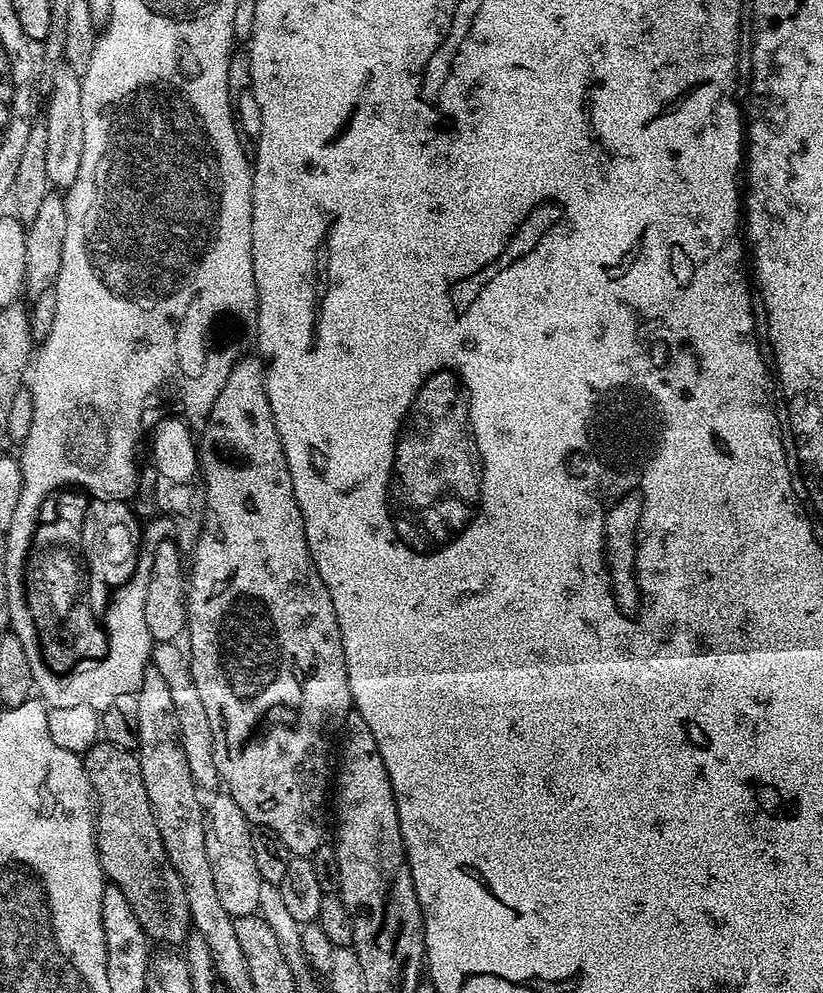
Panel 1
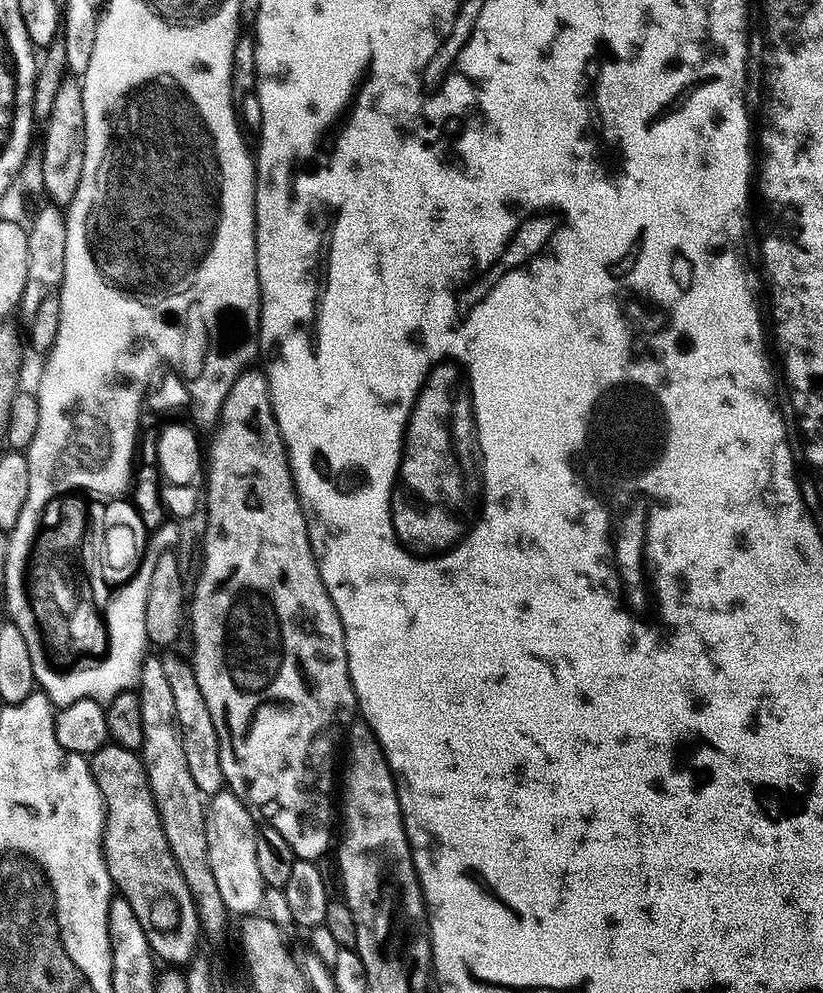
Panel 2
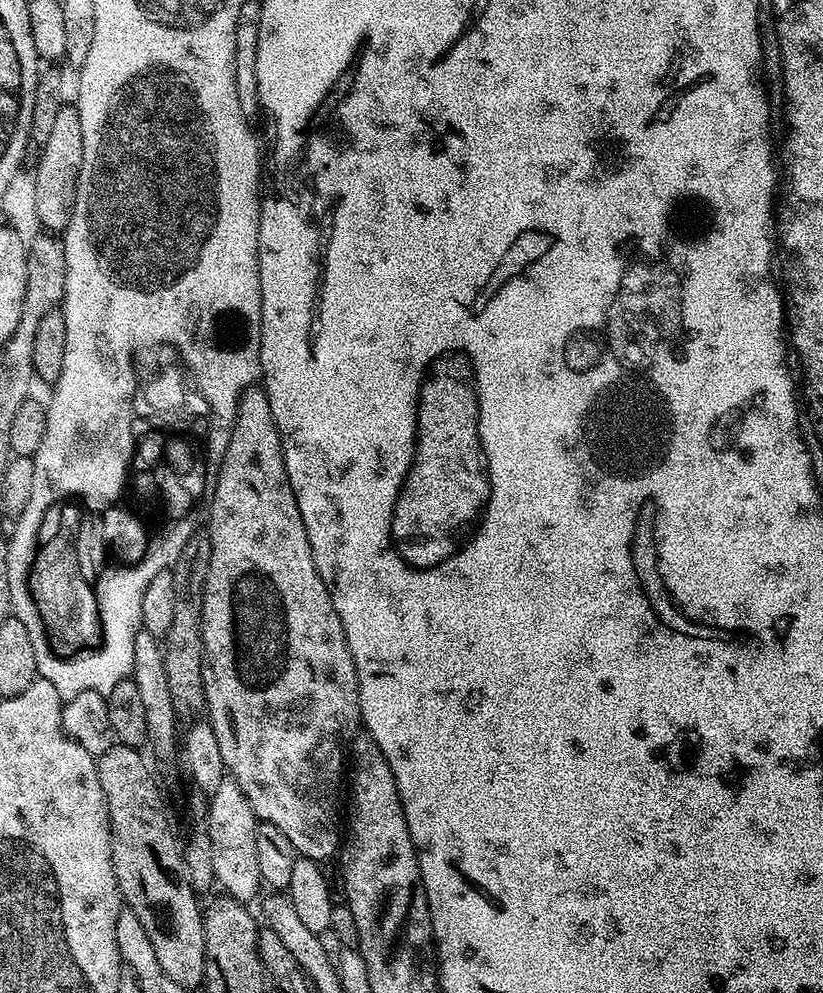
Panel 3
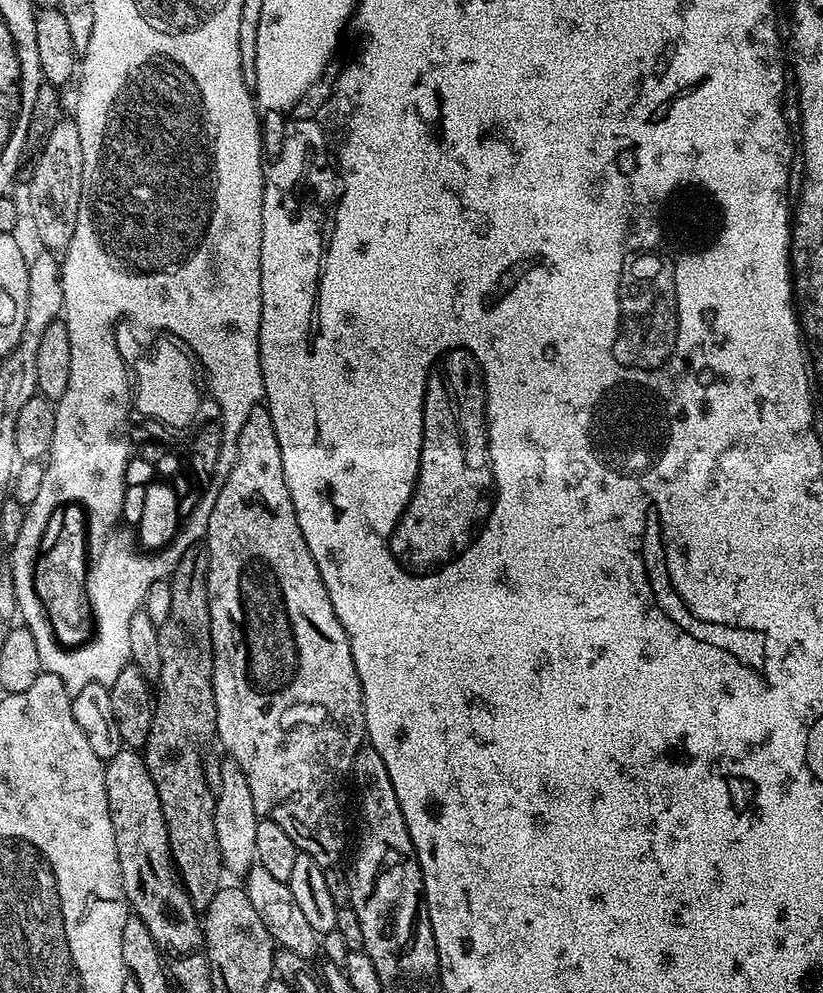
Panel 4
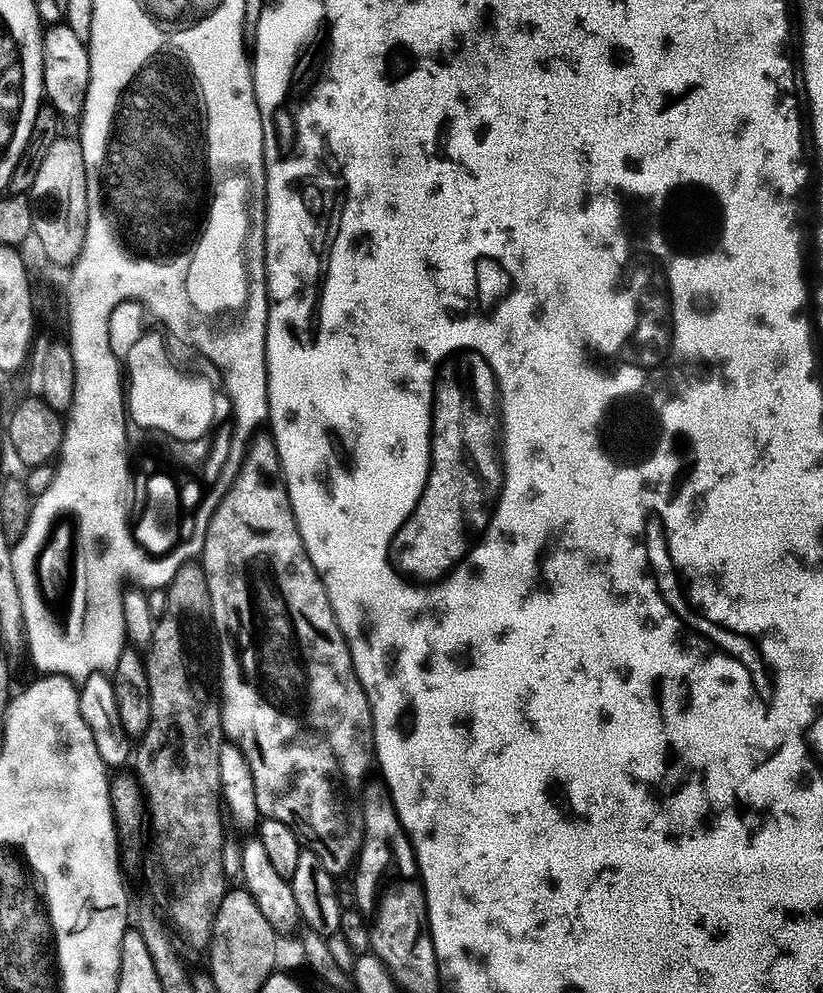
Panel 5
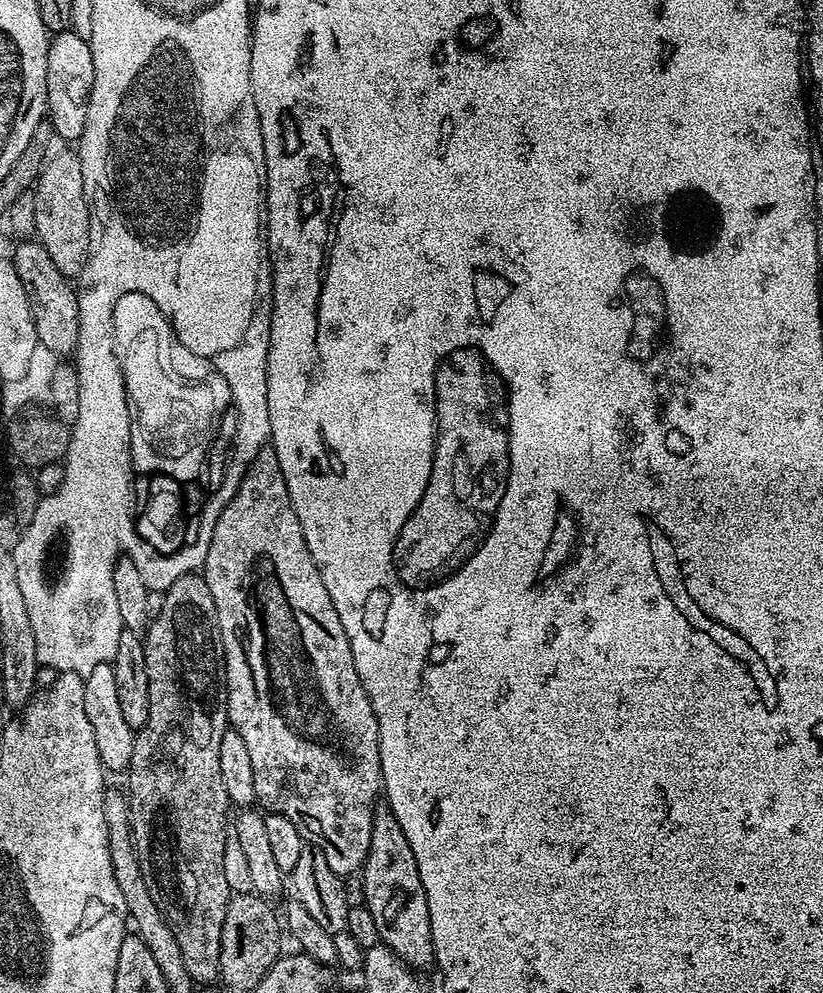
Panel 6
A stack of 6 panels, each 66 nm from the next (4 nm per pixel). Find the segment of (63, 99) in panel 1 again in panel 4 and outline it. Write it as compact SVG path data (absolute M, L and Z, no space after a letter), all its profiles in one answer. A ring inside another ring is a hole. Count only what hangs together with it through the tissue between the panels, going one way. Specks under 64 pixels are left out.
M65 118L58 122L58 126L54 126L54 131L51 132L49 140L46 142L46 150L42 150L40 155L40 161L38 166L34 170L34 178L27 181L26 188L28 188L28 208L26 204L26 212L32 215L32 228L36 231L36 236L40 239L39 247L41 249L50 251L55 254L63 253L67 248L70 238L74 238L74 224L78 222L78 206L80 205L80 199L82 198L82 138L78 134L78 126L75 119Z

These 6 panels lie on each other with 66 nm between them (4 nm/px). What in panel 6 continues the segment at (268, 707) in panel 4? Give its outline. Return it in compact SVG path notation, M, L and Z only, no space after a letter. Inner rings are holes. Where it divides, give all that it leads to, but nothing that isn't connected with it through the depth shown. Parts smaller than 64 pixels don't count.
M265 446L258 451L254 462L250 462L234 498L230 498L226 510L222 510L214 526L214 534L210 542L210 550L206 554L202 575L206 586L210 586L210 594L214 598L220 637L224 643L224 679L228 682L228 723L234 731L242 734L242 742L246 742L250 763L254 765L254 790L256 800L258 804L261 804L259 807L290 818L290 822L298 826L298 834L302 834L304 841L311 847L322 850L322 854L326 854L326 863L330 865L330 870L334 870L334 874L343 878L359 873L364 867L364 859L368 857L370 850L372 813L382 792L378 718L362 686L362 678L358 678L358 670L354 666L354 654L350 650L346 630L342 630L338 610L334 610L334 602L330 602L330 594L326 594L322 574L306 546L306 538L302 534L298 514L292 505L286 478L282 474L282 466L278 466L278 454L270 446Z

